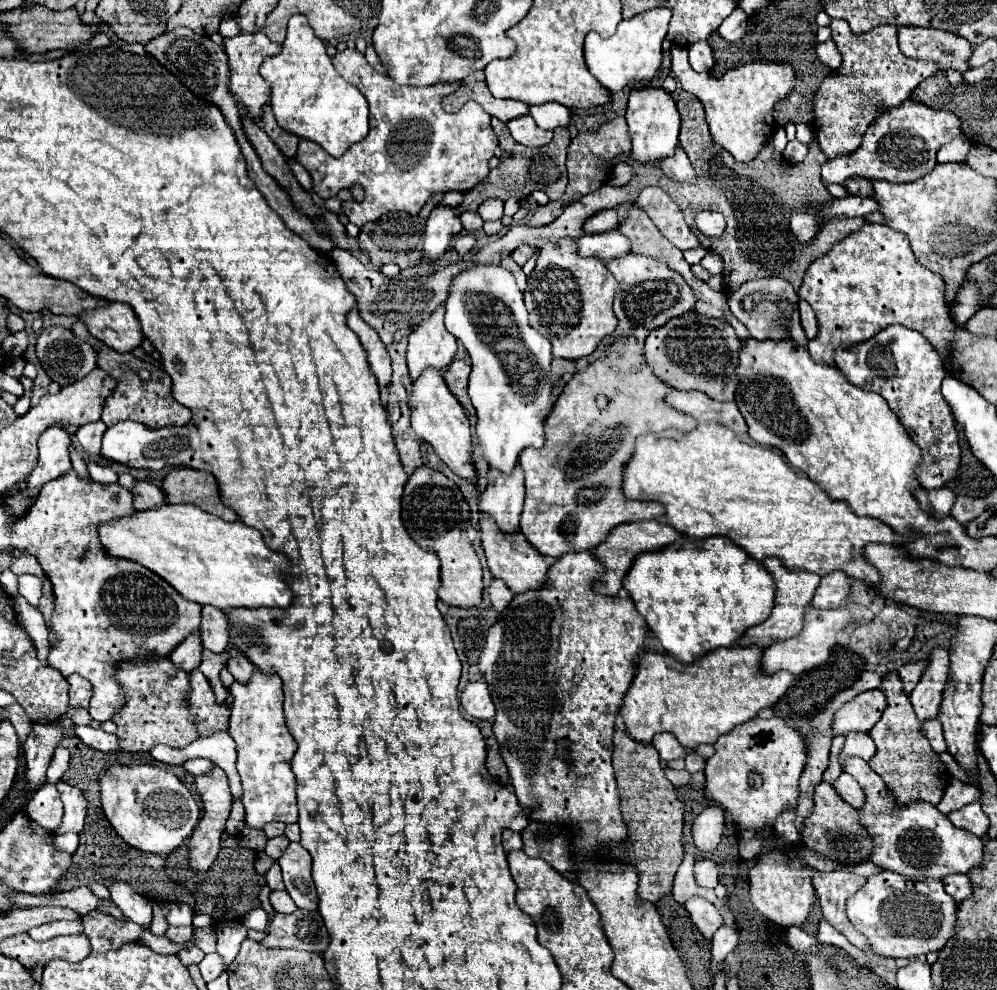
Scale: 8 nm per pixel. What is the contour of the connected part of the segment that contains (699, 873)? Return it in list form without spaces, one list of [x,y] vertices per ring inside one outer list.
[[[697,860],[695,880],[697,880],[699,886],[715,888],[717,886],[717,866],[713,866],[711,860]]]

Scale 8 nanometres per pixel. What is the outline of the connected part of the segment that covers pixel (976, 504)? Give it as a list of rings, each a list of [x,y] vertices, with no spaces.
[[[957,496],[957,502],[953,506],[953,518],[959,524],[967,524],[973,516],[981,514],[981,498],[971,498],[971,496]]]

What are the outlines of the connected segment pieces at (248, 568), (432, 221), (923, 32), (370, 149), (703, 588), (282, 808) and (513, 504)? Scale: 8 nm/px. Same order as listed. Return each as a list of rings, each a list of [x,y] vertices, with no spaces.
[[[165,504],[157,510],[145,510],[111,524],[101,524],[99,538],[111,556],[139,562],[141,566],[165,578],[185,600],[197,602],[201,606],[211,604],[223,612],[229,612],[231,608],[289,608],[293,602],[293,590],[289,588],[287,580],[291,562],[287,560],[285,552],[271,550],[259,530],[243,522],[225,522],[193,504]]]
[[[437,206],[431,216],[427,218],[425,236],[423,236],[423,260],[439,260],[445,256],[447,246],[451,244],[453,236],[461,232],[461,222],[455,216],[453,208]]]
[[[899,28],[899,48],[905,56],[917,60],[929,60],[937,64],[937,72],[969,70],[969,56],[973,46],[947,30],[935,28]]]
[[[345,50],[341,54],[333,56],[333,66],[335,70],[353,86],[357,86],[363,96],[369,102],[369,134],[365,140],[353,144],[343,156],[333,158],[329,156],[317,142],[299,140],[297,148],[297,162],[307,168],[307,172],[313,178],[313,190],[321,198],[331,198],[337,196],[341,188],[351,188],[353,184],[359,184],[365,192],[365,200],[361,202],[343,201],[343,213],[349,217],[355,226],[365,226],[367,222],[373,222],[381,218],[387,212],[407,212],[407,214],[419,214],[419,210],[435,196],[435,194],[445,194],[445,192],[467,192],[475,188],[487,174],[489,166],[487,162],[491,160],[495,148],[497,148],[497,136],[493,134],[491,128],[491,116],[473,100],[463,104],[463,108],[455,114],[447,114],[441,108],[441,98],[445,94],[455,92],[459,82],[439,82],[433,86],[401,86],[397,84],[391,76],[379,74],[365,56],[357,50]]]
[[[685,536],[659,552],[639,554],[623,580],[623,588],[629,592],[637,612],[647,620],[647,626],[659,638],[667,654],[685,664],[703,658],[715,648],[727,648],[741,640],[751,626],[769,616],[775,592],[773,578],[763,564],[753,560],[741,546],[733,544],[733,540],[725,536],[711,536],[705,540]]]
[[[253,668],[249,682],[233,682],[229,686],[233,708],[229,718],[229,732],[237,744],[237,772],[243,786],[243,806],[247,812],[245,824],[261,828],[267,822],[297,822],[295,776],[291,772],[291,758],[295,754],[295,740],[285,726],[283,716],[283,682],[275,672]]]
[[[517,468],[513,474],[503,476],[501,472],[489,470],[487,490],[479,498],[479,510],[495,520],[497,528],[511,536],[519,532],[519,518],[523,510],[525,486],[523,486],[523,470]]]

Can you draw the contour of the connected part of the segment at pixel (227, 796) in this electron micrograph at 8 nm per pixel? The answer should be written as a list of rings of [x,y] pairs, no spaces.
[[[217,766],[209,774],[197,776],[195,784],[197,784],[197,790],[203,798],[205,814],[199,820],[197,828],[193,830],[193,836],[189,838],[189,854],[191,854],[189,864],[191,864],[191,868],[195,868],[199,872],[205,872],[205,870],[209,870],[209,866],[213,864],[213,860],[219,854],[219,838],[221,838],[221,832],[225,830],[225,822],[227,822],[229,812],[231,812],[231,792],[229,792],[229,782],[227,782],[225,772]]]

